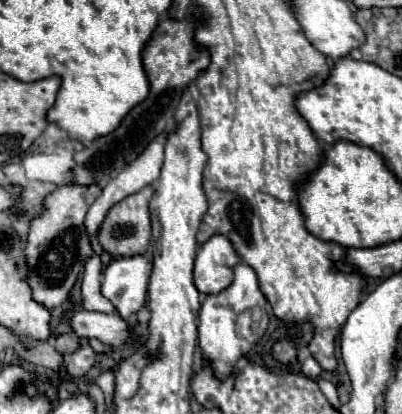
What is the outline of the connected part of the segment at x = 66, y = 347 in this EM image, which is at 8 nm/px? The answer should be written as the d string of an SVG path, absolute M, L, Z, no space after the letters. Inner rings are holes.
M68 331L60 337L56 337L56 343L54 343L54 349L60 353L60 355L70 355L74 353L76 349L80 347L80 337L74 333L74 331Z

